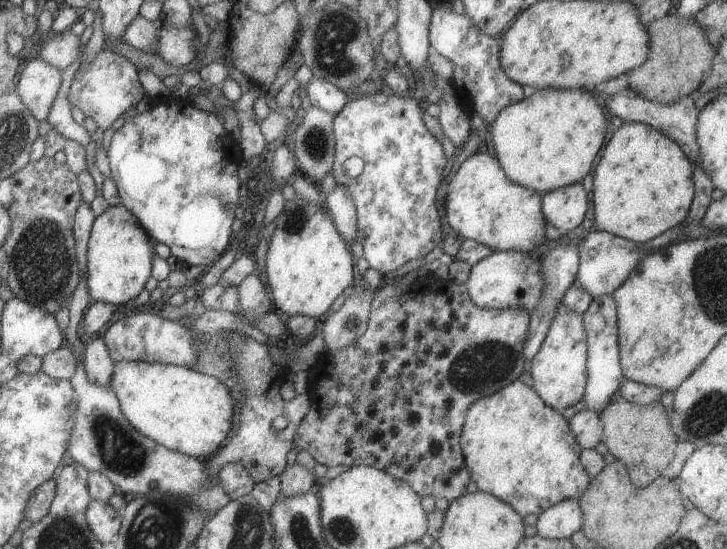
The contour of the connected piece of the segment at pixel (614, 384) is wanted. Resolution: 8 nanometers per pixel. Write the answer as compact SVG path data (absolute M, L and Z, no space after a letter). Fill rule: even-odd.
M603 294L592 298L587 310L583 313L587 348L587 384L579 405L595 412L598 412L601 406L605 406L611 398L617 397L618 388L623 379L618 361L616 308L613 296Z

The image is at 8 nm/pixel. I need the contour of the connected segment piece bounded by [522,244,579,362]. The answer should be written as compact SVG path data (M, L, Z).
M569 244L569 246L563 246L563 248L559 247L549 250L544 258L541 256L539 266L541 266L541 276L543 276L545 286L543 286L543 290L541 290L541 298L537 300L537 306L535 306L530 313L528 332L522 350L525 361L531 362L533 356L537 354L537 349L541 346L545 334L547 334L549 322L551 322L551 318L553 318L555 312L557 312L557 306L559 306L561 296L563 296L567 288L573 284L578 269L578 256L578 244L575 246Z

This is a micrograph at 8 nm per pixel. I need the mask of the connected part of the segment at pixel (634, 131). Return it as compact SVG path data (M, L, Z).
M622 123L607 140L601 160L593 170L591 196L596 228L625 240L643 243L677 227L687 218L693 200L692 174L690 160L676 142L648 124Z

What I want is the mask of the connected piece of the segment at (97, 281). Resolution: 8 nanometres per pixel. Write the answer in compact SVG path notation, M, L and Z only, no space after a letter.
M123 204L109 205L101 214L93 219L87 241L86 287L88 296L95 301L113 304L123 308L125 302L134 300L143 290L146 280L151 277L151 260L154 255L154 243L137 222L137 219Z

